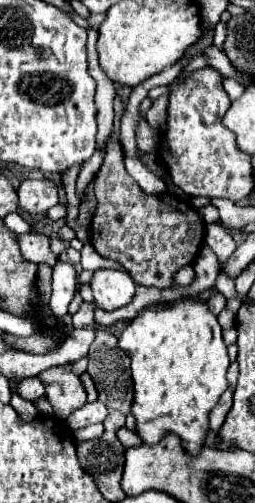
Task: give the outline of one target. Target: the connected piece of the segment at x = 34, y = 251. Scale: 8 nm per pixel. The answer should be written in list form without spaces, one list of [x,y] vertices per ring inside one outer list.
[[[17,234],[17,244],[21,248],[21,254],[25,260],[29,262],[47,262],[49,266],[53,266],[57,262],[57,256],[51,254],[49,250],[49,238],[41,236],[41,234]]]

